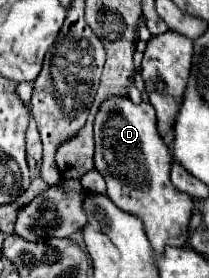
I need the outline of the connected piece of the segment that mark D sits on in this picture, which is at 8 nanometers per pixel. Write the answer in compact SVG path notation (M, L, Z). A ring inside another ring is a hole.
M128 96L106 98L94 120L94 140L94 166L106 180L110 200L144 222L154 252L162 254L166 244L184 246L186 226L192 216L192 196L176 190L170 182L172 154L158 132L156 112L150 102L134 104Z

